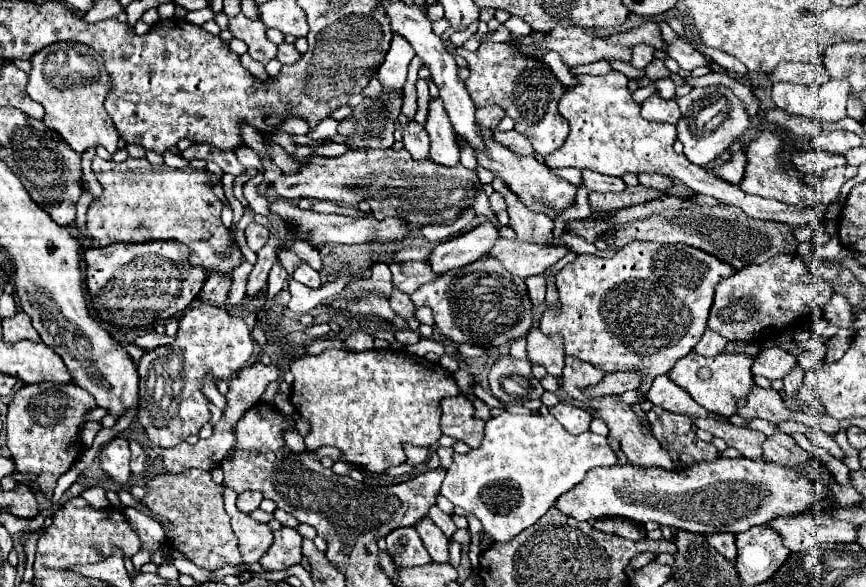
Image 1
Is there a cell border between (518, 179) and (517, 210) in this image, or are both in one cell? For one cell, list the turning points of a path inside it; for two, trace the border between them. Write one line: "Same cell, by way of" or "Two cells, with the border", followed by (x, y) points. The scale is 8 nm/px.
Two cells, with the border (499, 177), (503, 184), (506, 184), (507, 188), (510, 188), (511, 192), (514, 192), (527, 208), (537, 212)

